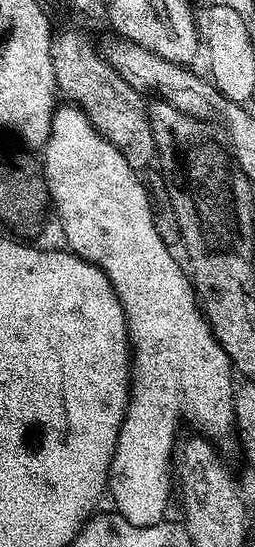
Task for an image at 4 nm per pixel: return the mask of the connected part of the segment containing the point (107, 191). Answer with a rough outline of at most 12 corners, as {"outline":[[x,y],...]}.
{"outline":[[58,106],[43,187],[131,344],[108,494],[166,517],[185,410],[234,430],[235,368],[138,172]]}

